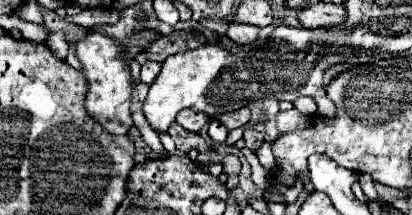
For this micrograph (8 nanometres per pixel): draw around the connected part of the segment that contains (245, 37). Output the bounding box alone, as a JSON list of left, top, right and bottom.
[228,20,258,44]

